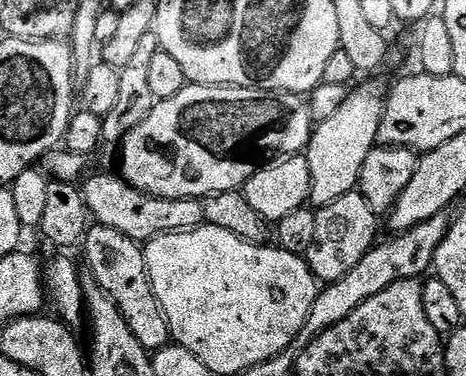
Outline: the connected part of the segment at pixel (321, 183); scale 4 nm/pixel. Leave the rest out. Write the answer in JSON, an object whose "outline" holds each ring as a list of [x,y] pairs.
{"outline":[[[358,88],[349,93],[340,110],[332,118],[317,121],[304,159],[310,166],[310,198],[314,206],[331,204],[336,198],[355,191],[358,187],[360,170],[364,170],[364,158],[379,143],[378,131],[383,122],[383,93],[370,88]]]}

